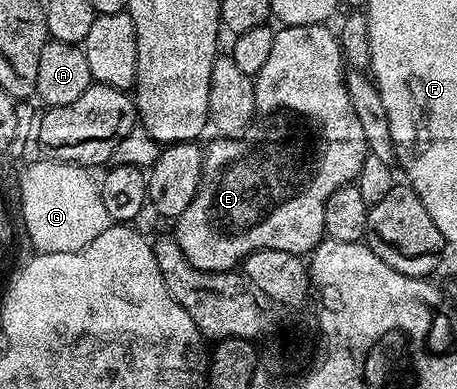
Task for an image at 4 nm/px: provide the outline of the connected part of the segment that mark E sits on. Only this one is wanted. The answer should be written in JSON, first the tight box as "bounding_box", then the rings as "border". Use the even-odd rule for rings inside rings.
{"bounding_box":[174,24,369,273],"border":[[[327,24],[322,25],[285,25],[283,27],[276,29],[276,38],[274,39],[274,48],[270,50],[270,55],[266,59],[265,65],[262,67],[262,71],[258,71],[254,78],[256,83],[256,117],[258,120],[255,122],[254,127],[249,128],[247,132],[238,137],[227,137],[227,136],[217,136],[215,139],[217,141],[212,141],[209,145],[206,145],[204,149],[204,162],[202,163],[202,175],[200,176],[200,186],[198,191],[194,195],[194,199],[190,203],[190,207],[186,207],[186,211],[182,211],[182,215],[175,218],[174,225],[176,225],[176,230],[174,230],[174,236],[178,247],[182,251],[182,255],[186,255],[186,259],[194,267],[198,267],[202,271],[207,273],[226,273],[235,270],[237,266],[246,260],[254,251],[262,251],[263,249],[273,249],[274,251],[290,251],[291,253],[297,255],[308,255],[311,254],[312,250],[320,244],[321,241],[325,240],[326,234],[324,232],[324,208],[326,207],[326,199],[330,199],[330,195],[334,195],[334,191],[338,187],[343,185],[350,185],[355,182],[356,176],[362,171],[362,163],[365,157],[368,156],[369,151],[366,147],[366,135],[362,135],[362,123],[358,123],[358,115],[354,115],[354,106],[350,104],[350,95],[346,91],[346,83],[344,82],[346,76],[346,62],[344,60],[344,50],[340,47],[340,38],[335,32],[332,33],[328,30],[329,26]]]}

